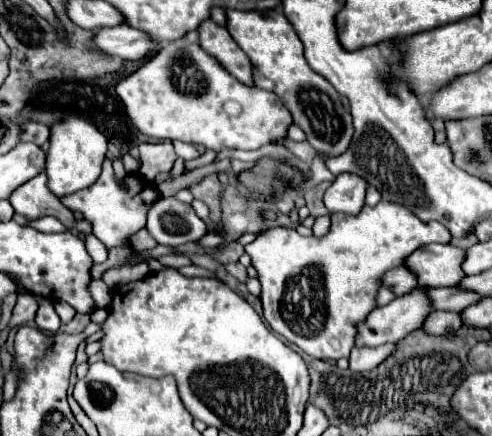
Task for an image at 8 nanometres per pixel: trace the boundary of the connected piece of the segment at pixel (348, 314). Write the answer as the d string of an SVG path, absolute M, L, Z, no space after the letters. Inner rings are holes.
M380 200L374 208L364 206L360 214L352 218L348 218L348 214L332 214L330 232L320 238L300 236L294 228L268 228L258 232L256 240L246 244L244 250L252 258L252 266L258 272L262 286L260 300L270 328L312 358L338 360L350 356L356 324L362 322L372 308L376 308L374 296L380 288L380 274L392 266L400 266L402 260L412 254L412 250L430 242L448 244L450 238L452 236L444 226L440 226L440 222L420 222L410 210L404 210L404 206Z

